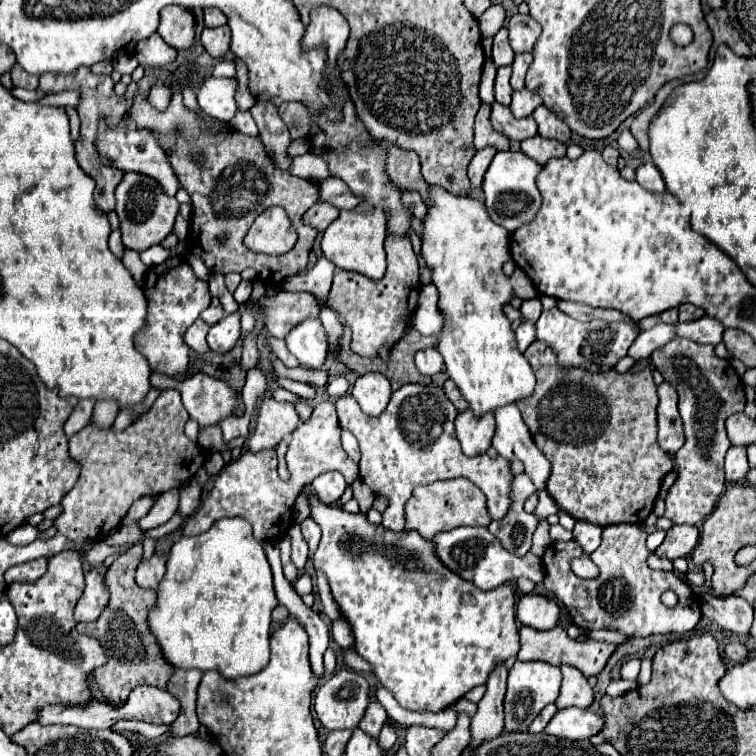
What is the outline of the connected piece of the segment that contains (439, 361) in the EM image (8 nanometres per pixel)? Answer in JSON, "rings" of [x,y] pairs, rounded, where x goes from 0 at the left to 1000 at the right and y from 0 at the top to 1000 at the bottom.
{"rings":[[[557,462],[549,470],[549,483],[554,493],[573,499],[586,488],[586,472],[581,470],[578,462]]]}

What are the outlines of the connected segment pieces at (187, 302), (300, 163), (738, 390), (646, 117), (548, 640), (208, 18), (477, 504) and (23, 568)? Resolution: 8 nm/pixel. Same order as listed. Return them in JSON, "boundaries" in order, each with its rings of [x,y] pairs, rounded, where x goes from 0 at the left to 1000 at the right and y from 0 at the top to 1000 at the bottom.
{"boundaries":[[[[226,340],[224,345],[208,353],[200,353],[192,364],[189,388],[194,393],[194,425],[192,433],[179,443],[179,462],[197,478],[197,485],[208,493],[231,499],[234,504],[245,499],[250,483],[250,459],[242,454],[242,443],[250,430],[263,419],[269,409],[276,406],[279,390],[274,372],[258,366],[253,351],[247,345],[237,345]]],[[[403,202],[398,208],[390,208],[385,210],[385,224],[382,229],[388,234],[398,234],[398,237],[414,237],[414,239],[422,239],[422,237],[433,237],[438,234],[438,226],[433,224],[433,216],[427,213],[427,208],[417,205],[417,202]]],[[[893,446],[880,459],[869,462],[861,470],[861,478],[877,501],[896,515],[898,546],[906,567],[906,589],[893,602],[896,636],[885,647],[877,684],[888,687],[890,694],[919,694],[943,676],[959,644],[956,604],[967,591],[959,573],[959,557],[985,538],[983,504],[962,475],[946,470],[940,456],[925,456],[903,446]]],[[[885,107],[885,110],[880,110],[880,112],[877,112],[877,115],[866,123],[864,136],[861,136],[861,139],[856,139],[853,144],[848,144],[848,147],[840,152],[837,163],[835,163],[835,176],[837,176],[837,181],[843,184],[845,197],[848,197],[851,202],[856,202],[856,197],[858,197],[858,184],[856,184],[856,171],[858,171],[858,163],[861,163],[864,152],[874,144],[877,134],[880,134],[880,131],[885,128],[885,123],[890,120],[893,110],[896,110],[896,107]]],[[[737,827],[734,832],[726,832],[726,835],[708,835],[702,829],[689,829],[687,840],[689,840],[689,858],[684,866],[687,874],[721,874],[721,877],[737,880],[737,882],[739,880],[755,880],[755,882],[766,885],[774,896],[784,896],[784,893],[790,896],[813,861],[811,851],[753,845],[742,827]]],[[[271,12],[271,36],[292,36],[300,30],[300,22],[290,12]]],[[[589,634],[581,639],[549,644],[546,655],[536,668],[536,702],[549,700],[562,713],[570,713],[583,702],[602,700],[610,694],[631,697],[647,694],[649,689],[652,687],[644,679],[644,660],[639,657],[639,649],[618,634]]],[[[62,737],[30,745],[30,747],[20,747],[15,753],[9,753],[9,771],[20,771],[20,769],[49,769],[62,753]]]]}

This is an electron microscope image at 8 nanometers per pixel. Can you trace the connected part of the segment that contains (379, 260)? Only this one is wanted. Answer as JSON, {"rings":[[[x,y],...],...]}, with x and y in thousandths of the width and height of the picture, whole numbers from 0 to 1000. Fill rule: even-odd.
{"rings":[[[472,271],[464,279],[451,279],[448,290],[440,292],[427,308],[425,329],[427,337],[443,348],[448,356],[478,361],[488,369],[501,369],[509,361],[509,329],[507,319],[512,313],[512,290],[504,276],[493,271]]]}

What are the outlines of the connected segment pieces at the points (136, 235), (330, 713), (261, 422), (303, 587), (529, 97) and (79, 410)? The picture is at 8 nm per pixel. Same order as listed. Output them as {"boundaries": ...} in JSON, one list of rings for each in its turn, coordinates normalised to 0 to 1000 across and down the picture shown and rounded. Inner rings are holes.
{"boundaries":[[[[184,229],[163,231],[160,242],[152,250],[152,261],[155,261],[152,282],[157,284],[160,313],[163,313],[163,324],[168,329],[187,335],[187,332],[197,329],[200,324],[213,321],[229,306],[231,287],[237,282],[237,269],[231,261],[221,261],[213,253],[213,247],[208,245],[208,239],[202,239],[200,234],[192,234]]],[[[451,885],[448,890],[443,890],[438,898],[433,898],[419,911],[417,925],[414,925],[414,935],[417,935],[417,943],[430,964],[435,964],[435,967],[470,964],[475,959],[485,933],[488,933],[488,917],[491,917],[491,906],[478,890],[464,888],[464,885]]],[[[348,525],[343,533],[340,562],[327,586],[327,594],[335,599],[361,594],[374,578],[390,570],[393,560],[396,549],[385,533],[369,533],[361,525]]],[[[406,758],[396,761],[396,766],[390,769],[388,776],[396,788],[406,787],[411,784],[411,763]]],[[[689,118],[679,123],[679,136],[676,136],[676,149],[681,155],[700,155],[713,139],[716,139],[716,128],[710,123],[702,123],[700,118]]],[[[107,528],[99,538],[99,544],[94,546],[94,552],[86,560],[86,573],[89,578],[94,578],[99,570],[104,570],[110,562],[115,562],[115,557],[123,549],[123,538],[126,538],[126,528]]]]}

